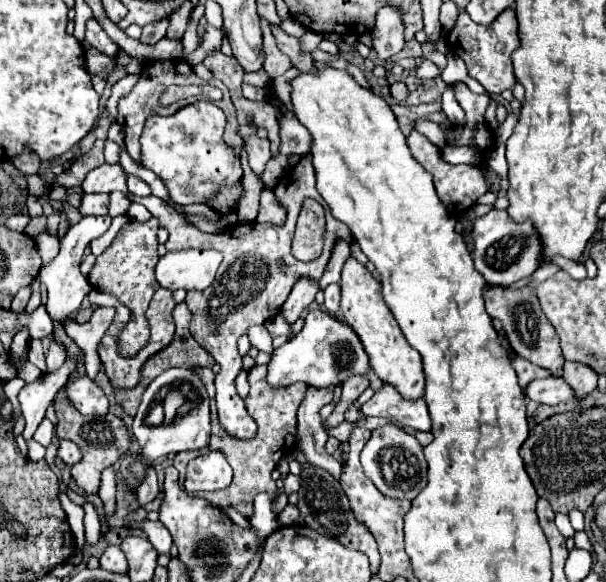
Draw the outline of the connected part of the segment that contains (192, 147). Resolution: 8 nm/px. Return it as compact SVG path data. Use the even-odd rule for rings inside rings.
M199 100L171 116L149 116L141 136L141 166L155 172L175 204L201 204L215 198L221 188L243 178L241 160L223 140L225 114L207 100Z

